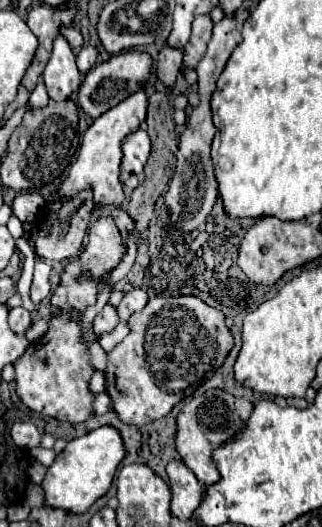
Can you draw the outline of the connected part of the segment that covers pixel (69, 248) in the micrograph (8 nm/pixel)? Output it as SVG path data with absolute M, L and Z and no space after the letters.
M87 199L79 207L79 213L75 213L75 217L69 223L69 229L63 237L57 235L57 231L53 233L53 229L47 235L47 229L41 225L39 237L35 241L35 251L39 253L39 257L47 263L57 263L57 261L63 263L65 259L77 255L81 251L81 245L83 245L83 237L85 237L87 225L89 225L91 211L93 211L93 201Z

